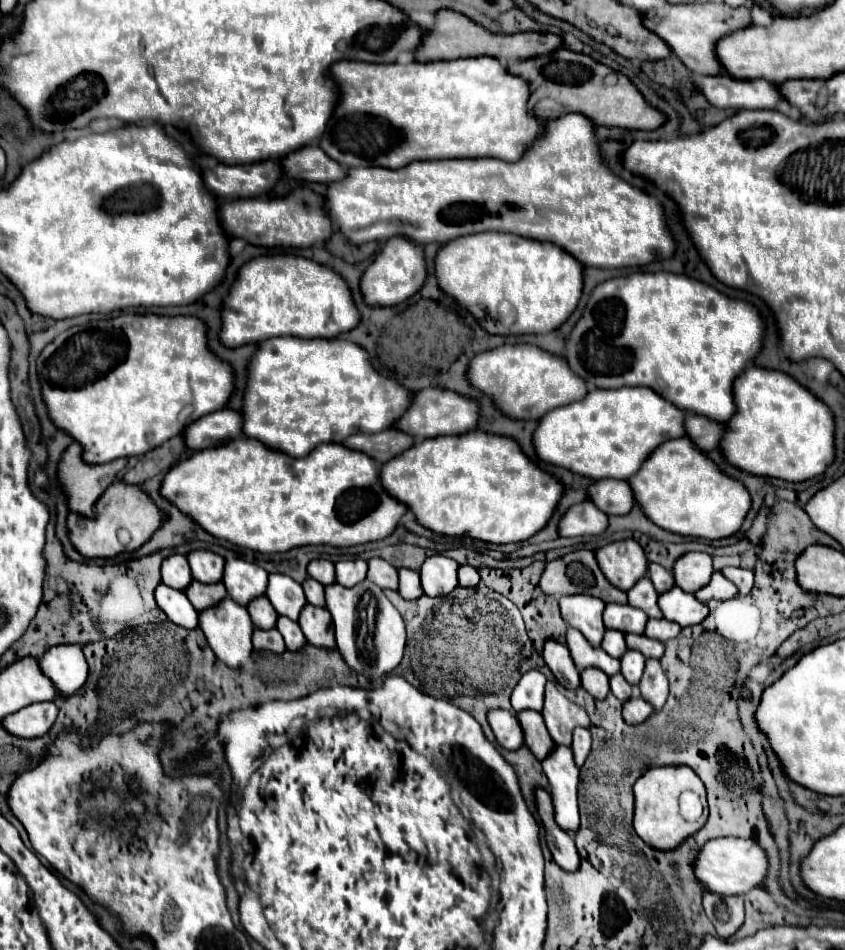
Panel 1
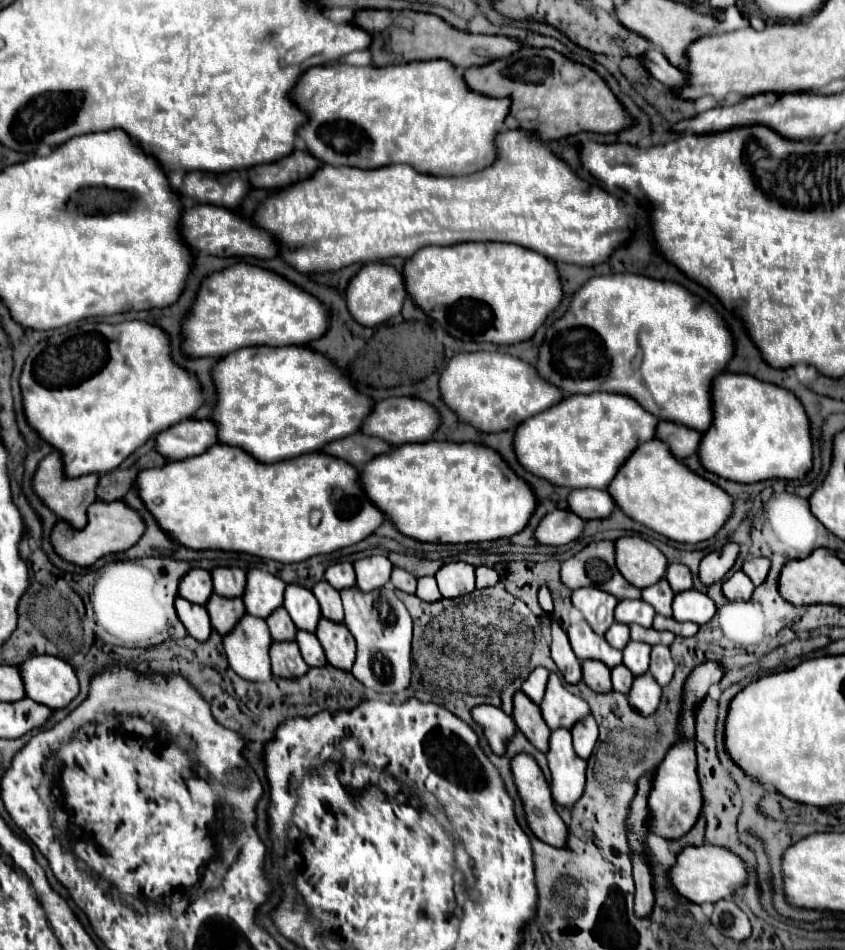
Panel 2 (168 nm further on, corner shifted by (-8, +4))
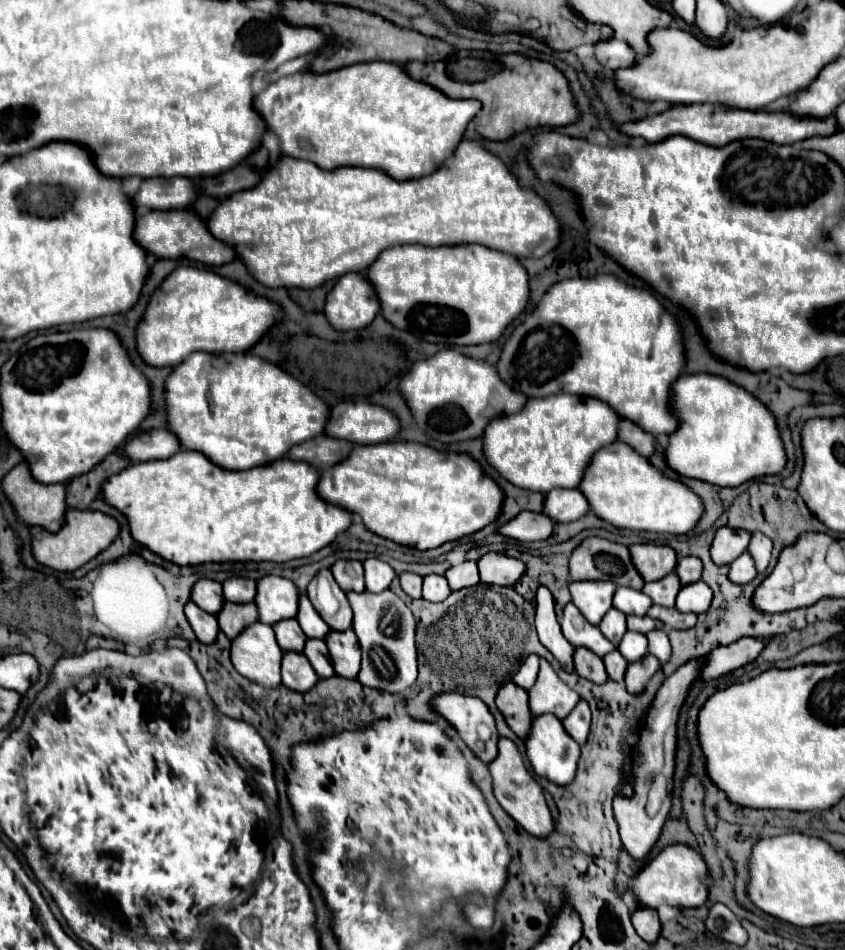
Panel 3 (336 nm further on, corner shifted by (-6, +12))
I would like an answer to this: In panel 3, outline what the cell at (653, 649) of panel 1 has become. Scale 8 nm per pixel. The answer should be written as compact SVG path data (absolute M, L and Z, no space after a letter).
M627 616L627 628L633 630L633 632L647 634L653 628L657 628L657 622L653 618L649 618L649 616Z

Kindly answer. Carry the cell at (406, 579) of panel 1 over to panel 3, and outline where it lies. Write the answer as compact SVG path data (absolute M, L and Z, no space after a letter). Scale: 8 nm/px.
M425 576L423 578L423 598L429 602L443 602L451 594L445 576Z

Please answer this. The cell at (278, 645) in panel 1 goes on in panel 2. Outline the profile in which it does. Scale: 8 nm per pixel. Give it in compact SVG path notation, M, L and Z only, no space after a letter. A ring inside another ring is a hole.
M273 642L269 656L271 656L271 666L275 676L281 676L281 678L291 678L297 674L303 676L309 670L295 642ZM289 664L295 664L293 670L289 670Z

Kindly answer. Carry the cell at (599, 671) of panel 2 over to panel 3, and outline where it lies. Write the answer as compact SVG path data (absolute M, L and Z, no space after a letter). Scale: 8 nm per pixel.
M575 648L575 670L579 676L583 676L595 684L603 684L607 680L603 660L587 648Z

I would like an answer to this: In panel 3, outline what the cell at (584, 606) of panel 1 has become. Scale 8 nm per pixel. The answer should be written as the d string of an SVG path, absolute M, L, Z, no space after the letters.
M589 580L589 582L571 582L571 602L581 610L581 614L591 622L599 624L601 618L611 608L613 594L617 586L613 582L603 580Z

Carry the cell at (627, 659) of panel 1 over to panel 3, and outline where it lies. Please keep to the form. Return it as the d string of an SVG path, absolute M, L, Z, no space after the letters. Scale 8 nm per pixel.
M625 632L621 644L619 644L619 652L623 654L623 658L627 662L637 662L647 654L647 636L639 634L639 632Z

